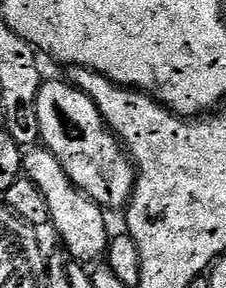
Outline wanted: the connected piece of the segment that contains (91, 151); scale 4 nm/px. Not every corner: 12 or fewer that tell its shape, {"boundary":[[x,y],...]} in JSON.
{"boundary":[[46,80],[40,139],[68,180],[107,211],[136,171],[94,101]]}

